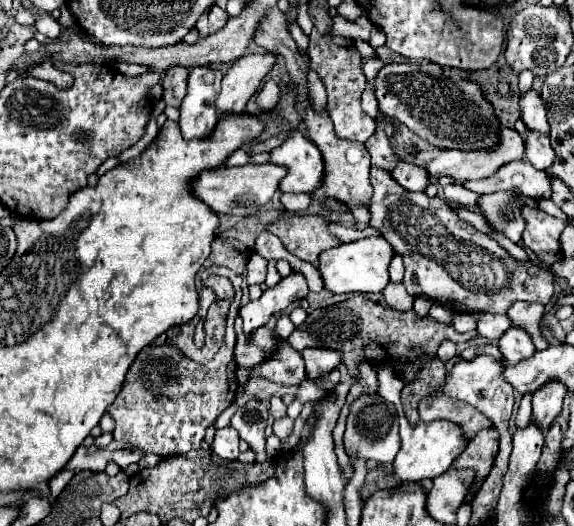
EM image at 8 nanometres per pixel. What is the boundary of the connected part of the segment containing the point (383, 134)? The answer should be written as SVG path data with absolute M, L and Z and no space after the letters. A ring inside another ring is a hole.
M377 118L377 130L365 142L365 148L371 154L373 166L383 168L387 172L393 172L393 168L401 162L401 156L397 156L393 146L391 146L391 138L397 134L399 134L399 130L393 126L393 122L387 122L385 118Z

